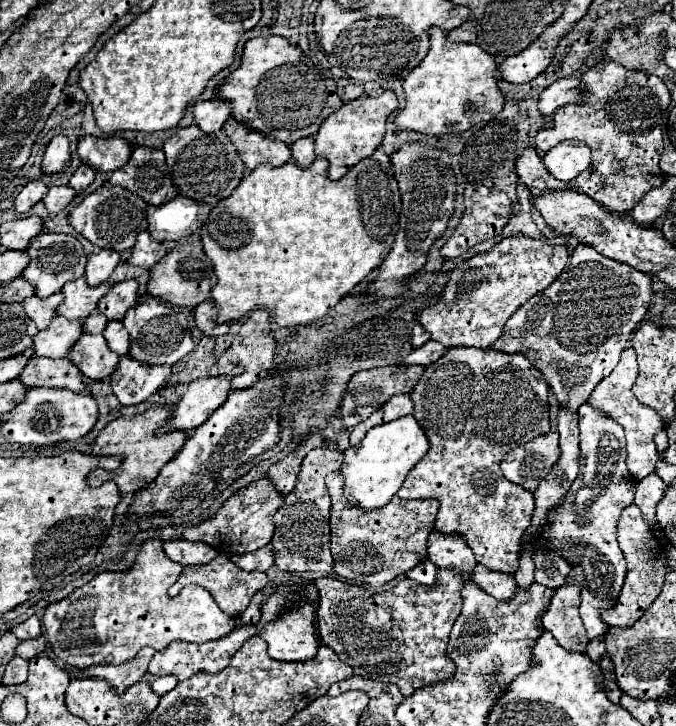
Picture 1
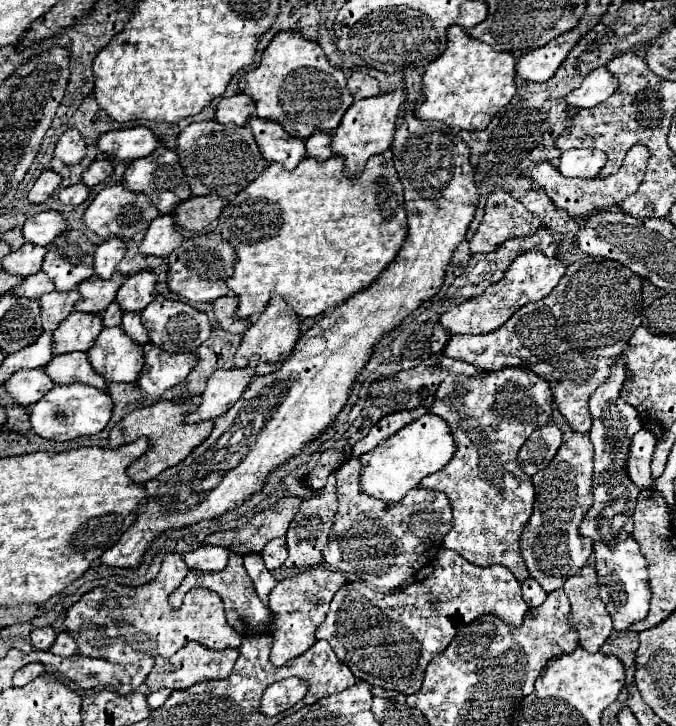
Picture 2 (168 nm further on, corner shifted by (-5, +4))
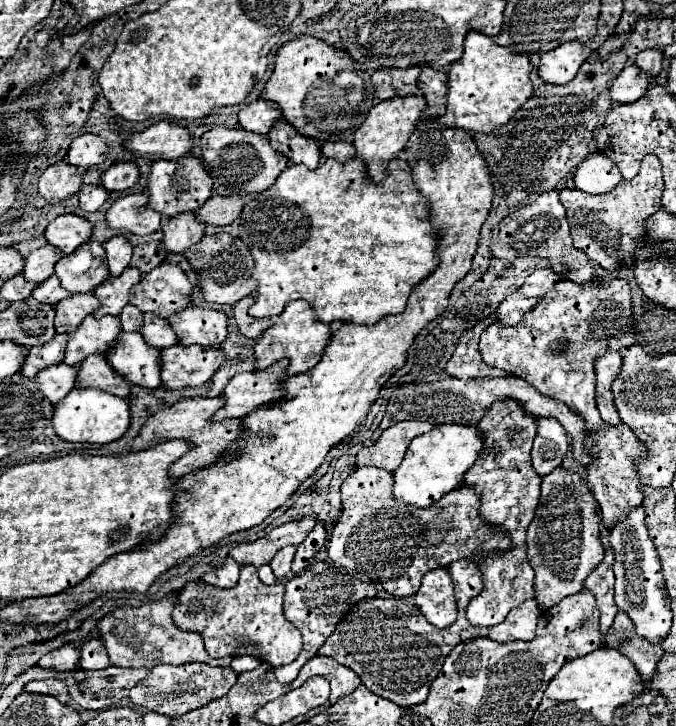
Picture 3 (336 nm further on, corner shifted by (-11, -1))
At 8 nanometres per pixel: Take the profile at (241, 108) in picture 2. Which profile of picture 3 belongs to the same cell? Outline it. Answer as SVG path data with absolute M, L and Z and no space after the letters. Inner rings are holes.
M263 98L247 104L239 112L241 128L257 132L257 134L267 134L279 118L281 118L279 104L277 104L277 110L275 110L275 102L269 102L269 100L263 100Z

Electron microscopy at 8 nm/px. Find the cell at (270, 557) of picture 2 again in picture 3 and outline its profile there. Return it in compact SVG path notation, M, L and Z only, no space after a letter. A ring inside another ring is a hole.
M285 546L281 548L279 554L275 554L275 558L271 560L271 568L273 568L273 574L277 578L285 578L285 576L291 576L291 562L293 562L293 556L295 556L295 546Z

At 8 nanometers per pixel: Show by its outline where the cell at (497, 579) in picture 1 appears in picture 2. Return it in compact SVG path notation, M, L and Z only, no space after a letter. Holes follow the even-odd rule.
M441 549L435 557L435 571L405 589L379 593L367 591L355 581L345 583L335 593L329 613L315 635L331 643L337 657L351 667L357 679L411 695L421 689L429 661L447 649L459 627L487 613L519 625L527 609L521 597L521 583L509 569L501 565L479 567L455 551Z

